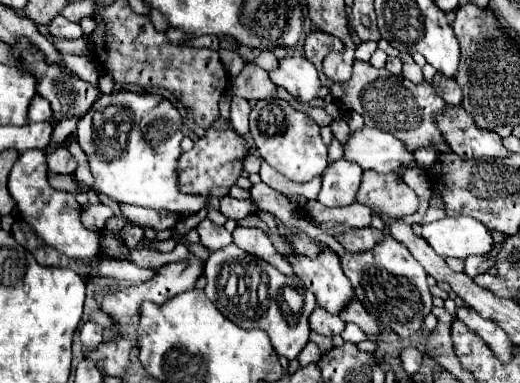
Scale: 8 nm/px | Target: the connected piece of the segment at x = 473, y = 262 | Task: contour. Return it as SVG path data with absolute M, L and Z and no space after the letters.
M468 257L464 263L466 263L466 269L464 273L468 277L476 277L480 273L484 273L486 269L490 269L494 263L498 261L498 257Z

